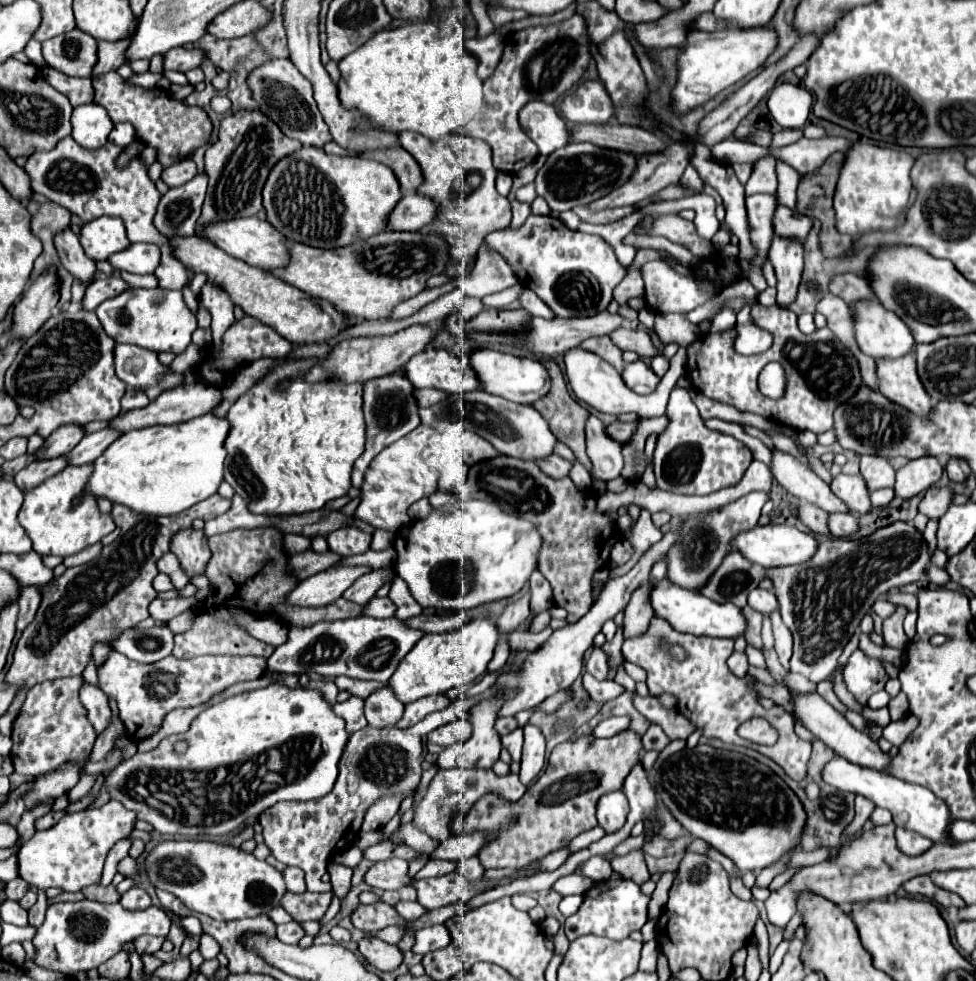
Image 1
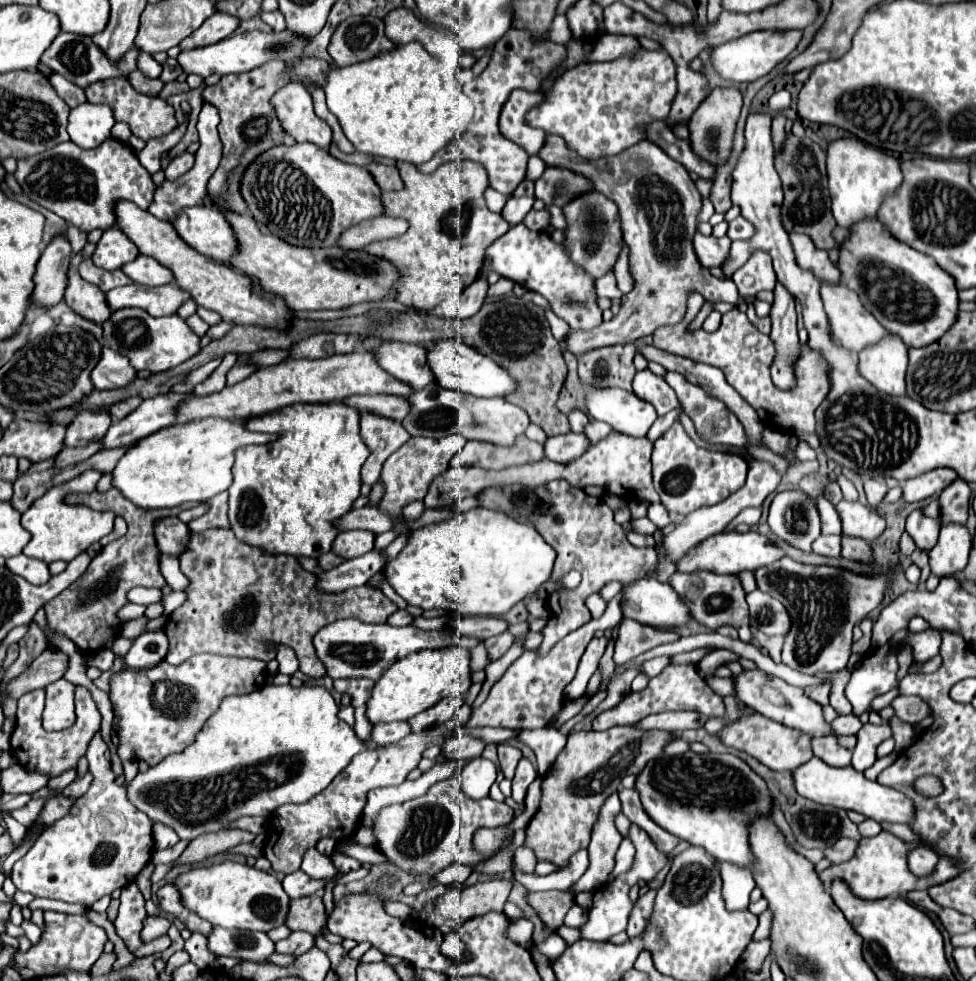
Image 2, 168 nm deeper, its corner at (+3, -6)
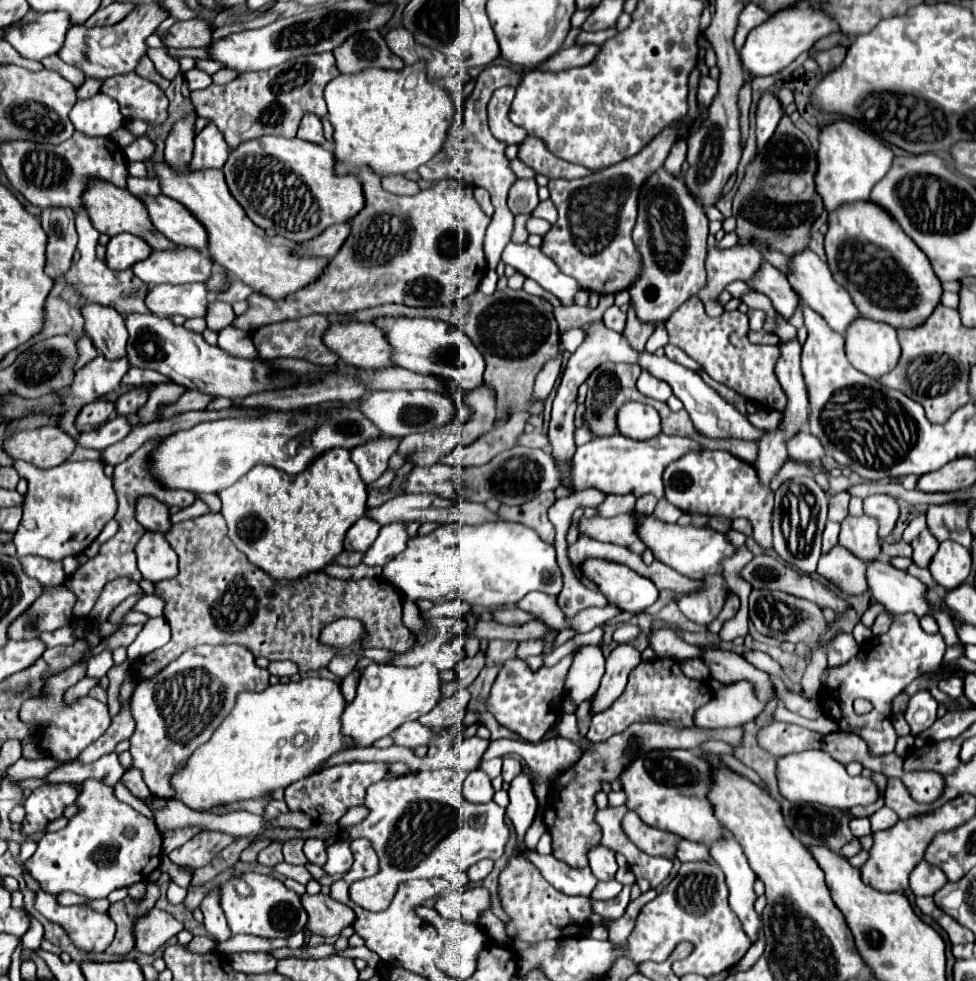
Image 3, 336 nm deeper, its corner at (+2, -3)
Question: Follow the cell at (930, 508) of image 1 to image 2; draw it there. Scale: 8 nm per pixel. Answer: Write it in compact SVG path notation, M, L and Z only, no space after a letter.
M916 508L908 520L906 520L906 532L914 538L916 546L922 550L930 550L936 540L938 540L938 532L940 532L940 520L928 518L922 508Z

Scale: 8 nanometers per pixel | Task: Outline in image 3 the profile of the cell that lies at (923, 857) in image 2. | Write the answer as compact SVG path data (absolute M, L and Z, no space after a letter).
M921 861L911 873L911 891L915 895L935 895L935 891L939 891L945 883L945 873L927 861Z

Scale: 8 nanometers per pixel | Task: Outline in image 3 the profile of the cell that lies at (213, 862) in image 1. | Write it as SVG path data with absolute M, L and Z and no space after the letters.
M247 873L231 877L221 885L221 907L233 933L245 933L265 939L285 939L297 931L303 931L307 925L307 911L301 905L301 897L295 891L287 889L283 881L273 875Z

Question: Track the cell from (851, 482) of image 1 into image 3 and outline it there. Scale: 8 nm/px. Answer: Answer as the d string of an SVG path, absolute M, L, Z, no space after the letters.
M847 517L841 523L839 545L855 553L861 561L875 561L881 557L881 547L877 539L877 521L873 517Z

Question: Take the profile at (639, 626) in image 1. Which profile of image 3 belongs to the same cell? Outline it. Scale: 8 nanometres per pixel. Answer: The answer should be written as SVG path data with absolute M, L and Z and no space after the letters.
M617 645L607 657L607 669L601 679L601 687L597 689L591 701L591 715L597 715L613 705L613 701L623 693L627 685L627 675L641 661L641 653L631 645Z

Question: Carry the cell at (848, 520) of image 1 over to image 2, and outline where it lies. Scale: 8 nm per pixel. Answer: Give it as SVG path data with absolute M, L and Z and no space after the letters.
M840 536L840 548L842 548L842 556L850 558L850 560L862 560L868 562L872 552L870 552L870 544L866 540L858 540L856 536Z

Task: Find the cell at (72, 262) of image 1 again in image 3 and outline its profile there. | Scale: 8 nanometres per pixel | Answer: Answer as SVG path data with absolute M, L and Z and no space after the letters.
M89 303L83 309L83 319L87 335L91 337L91 341L95 341L95 347L103 353L105 359L117 361L127 357L125 319L113 307Z

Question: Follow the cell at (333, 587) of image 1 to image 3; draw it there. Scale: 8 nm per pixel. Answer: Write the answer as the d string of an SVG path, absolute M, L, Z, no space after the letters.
M389 523L383 525L375 543L367 549L363 563L365 565L387 565L393 557L397 557L407 545L407 523Z

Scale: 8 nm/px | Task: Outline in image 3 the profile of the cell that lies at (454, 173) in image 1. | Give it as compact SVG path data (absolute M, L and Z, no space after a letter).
M365 167L359 169L359 181L365 195L365 207L361 209L361 213L357 213L357 217L351 219L351 233L347 237L347 243L343 243L339 253L329 259L331 265L327 265L327 273L323 273L323 277L317 277L307 289L291 293L291 297L285 297L283 301L263 297L261 293L251 293L247 297L247 311L233 321L237 329L249 333L267 323L307 317L313 313L347 315L383 303L399 303L407 307L451 305L477 291L481 279L487 273L483 237L491 219L477 205L471 185L457 187L457 181L439 181L433 189L419 191L411 197L401 197L385 191L379 183L379 177Z

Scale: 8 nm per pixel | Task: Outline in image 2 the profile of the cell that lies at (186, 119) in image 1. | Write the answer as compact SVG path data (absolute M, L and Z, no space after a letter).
M118 76L118 78L110 78L110 80L100 80L100 82L94 82L86 88L86 98L90 104L108 104L112 110L114 110L114 118L116 122L126 122L132 130L134 136L142 138L142 140L150 140L150 138L158 138L160 134L168 134L172 132L178 122L176 122L176 114L174 114L174 108L160 100L158 96L146 96L146 94L140 94L136 92L128 78L124 76Z

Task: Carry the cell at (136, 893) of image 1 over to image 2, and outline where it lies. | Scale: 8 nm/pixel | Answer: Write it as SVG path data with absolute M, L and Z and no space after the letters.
M130 882L126 888L122 888L120 894L120 910L118 910L118 918L114 922L118 936L126 942L128 950L136 956L136 958L144 958L156 952L162 952L170 946L170 938L162 936L156 938L148 944L144 944L140 940L140 930L142 930L142 920L146 918L146 908L144 908L144 896L140 894L136 882Z

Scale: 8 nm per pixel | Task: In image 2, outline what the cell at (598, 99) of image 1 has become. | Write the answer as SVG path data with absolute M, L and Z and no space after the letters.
M640 50L634 56L622 56L622 60L612 62L586 62L572 70L566 70L546 94L546 100L532 108L526 116L526 122L534 128L542 128L548 134L558 134L574 148L582 158L600 158L612 156L628 146L644 140L640 126L648 120L664 120L672 108L676 96L676 64L666 50L648 52Z

